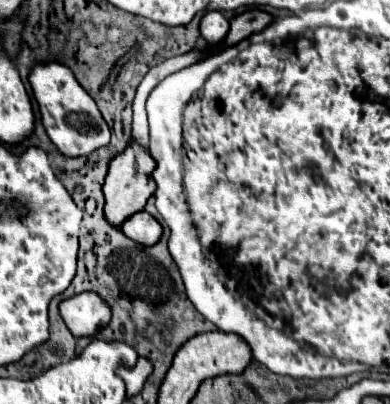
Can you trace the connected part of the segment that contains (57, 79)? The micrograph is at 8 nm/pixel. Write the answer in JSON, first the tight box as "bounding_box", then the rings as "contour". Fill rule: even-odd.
{"bounding_box":[30,62,110,156],"contour":[[[50,62],[50,66],[34,66],[34,70],[30,72],[30,84],[40,106],[42,124],[50,140],[62,154],[84,156],[110,142],[110,128],[104,122],[96,102],[78,84],[68,66],[62,66],[58,62]]]}

